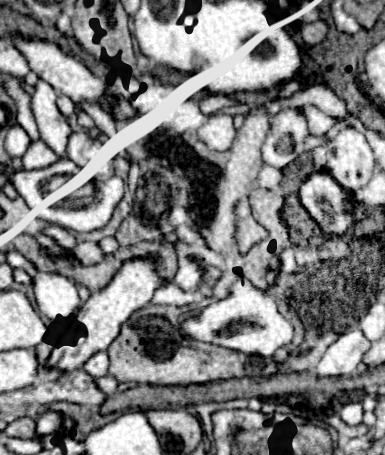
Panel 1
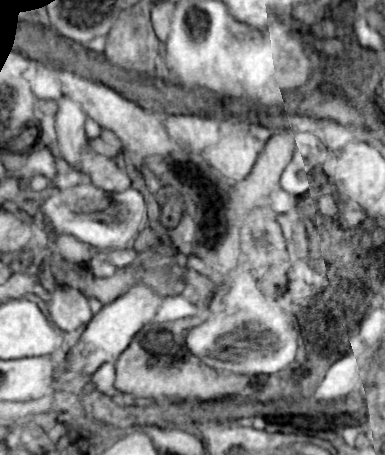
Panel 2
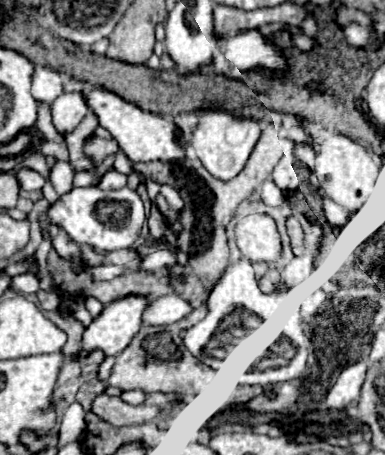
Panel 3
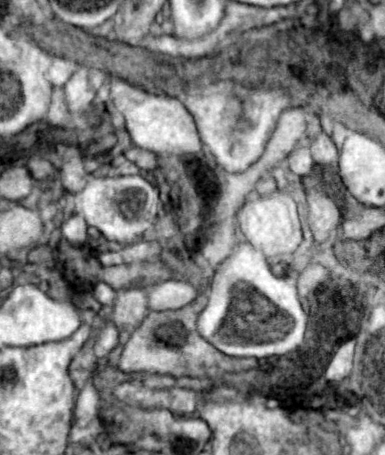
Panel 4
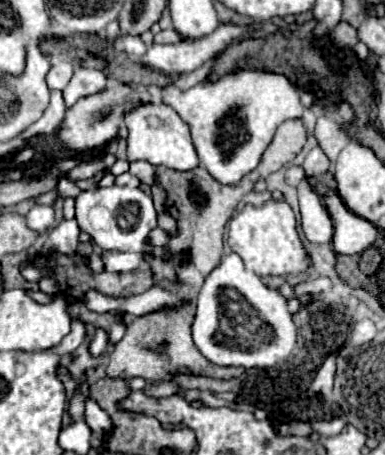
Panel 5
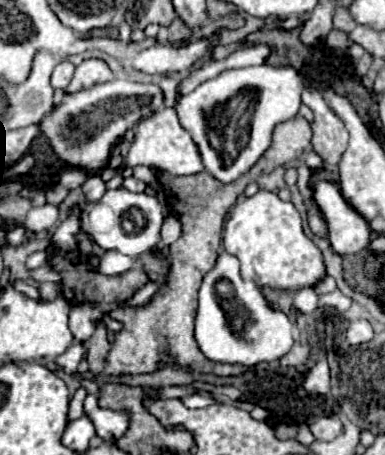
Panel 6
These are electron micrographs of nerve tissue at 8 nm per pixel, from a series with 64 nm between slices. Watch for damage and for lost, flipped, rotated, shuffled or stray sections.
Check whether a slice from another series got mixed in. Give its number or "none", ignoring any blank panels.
none

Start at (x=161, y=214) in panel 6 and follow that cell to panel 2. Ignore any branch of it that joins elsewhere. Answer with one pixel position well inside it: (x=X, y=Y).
(x=101, y=220)

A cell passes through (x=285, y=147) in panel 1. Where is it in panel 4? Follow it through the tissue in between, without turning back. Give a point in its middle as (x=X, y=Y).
(x=301, y=162)

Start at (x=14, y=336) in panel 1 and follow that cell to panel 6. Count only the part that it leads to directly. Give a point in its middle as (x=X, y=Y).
(x=19, y=329)

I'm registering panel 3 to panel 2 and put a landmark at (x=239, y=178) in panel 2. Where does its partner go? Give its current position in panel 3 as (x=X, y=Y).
(x=232, y=174)

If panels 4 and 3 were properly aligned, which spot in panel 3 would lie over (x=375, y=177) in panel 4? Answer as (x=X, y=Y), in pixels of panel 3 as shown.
(x=351, y=178)

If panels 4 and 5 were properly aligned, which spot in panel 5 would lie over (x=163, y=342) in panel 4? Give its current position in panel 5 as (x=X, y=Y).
(x=152, y=350)

